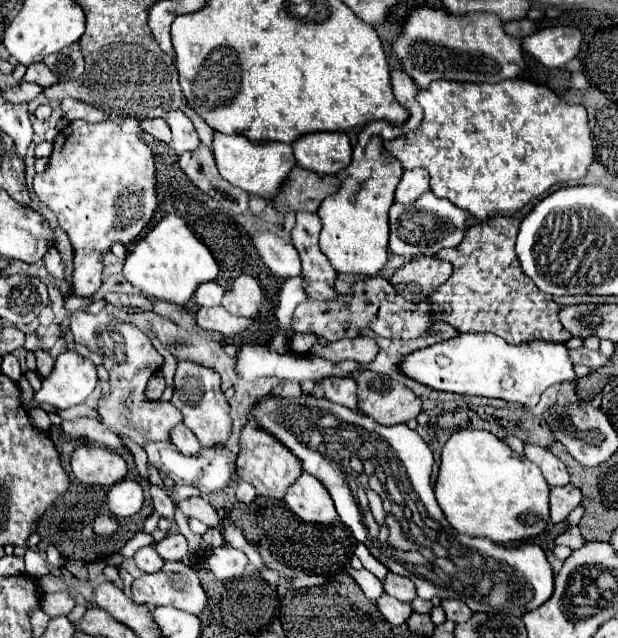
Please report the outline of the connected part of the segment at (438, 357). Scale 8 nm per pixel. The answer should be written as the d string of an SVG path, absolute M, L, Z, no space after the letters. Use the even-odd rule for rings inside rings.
M458 333L448 341L434 343L430 347L408 353L400 363L398 371L436 391L450 391L460 395L482 395L504 393L506 401L534 407L540 395L554 383L576 379L568 347L554 341L530 341L520 345L508 345L502 337L492 333Z

